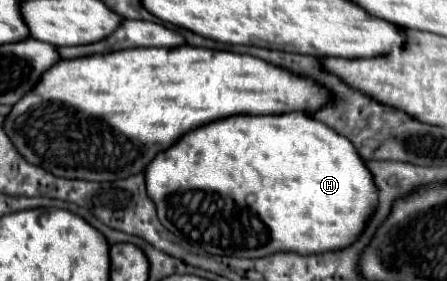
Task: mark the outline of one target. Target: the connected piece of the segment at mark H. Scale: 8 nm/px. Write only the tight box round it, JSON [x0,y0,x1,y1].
[145,112,377,258]

